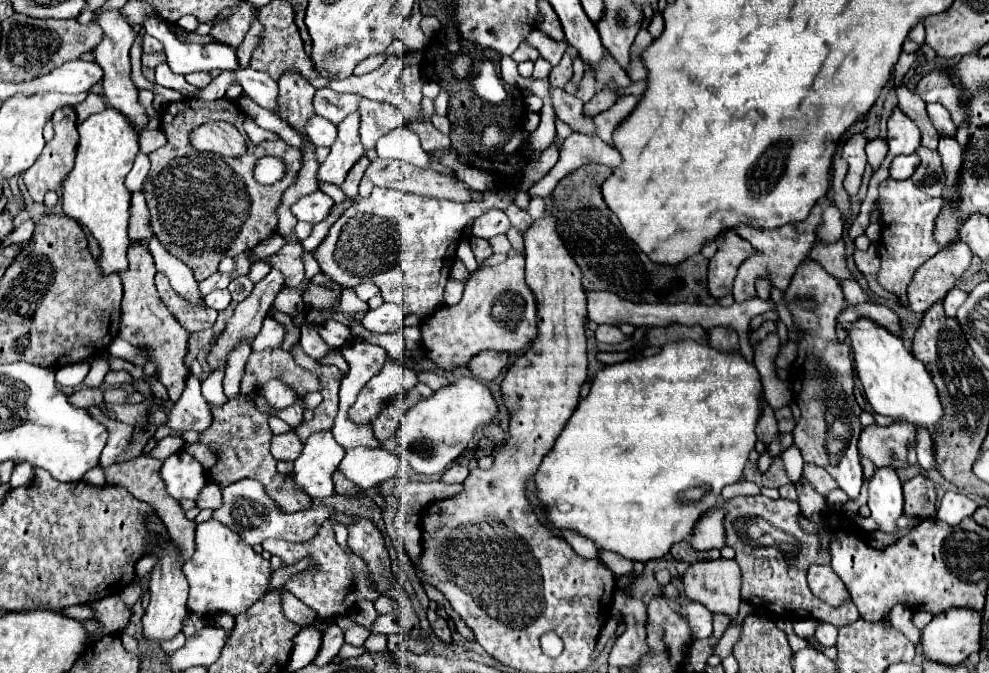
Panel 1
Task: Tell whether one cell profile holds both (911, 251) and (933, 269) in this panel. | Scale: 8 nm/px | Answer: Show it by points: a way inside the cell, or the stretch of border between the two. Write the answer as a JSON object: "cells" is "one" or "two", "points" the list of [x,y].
{"cells":"two","points":[[905,305],[907,302],[906,290],[908,284],[912,281],[914,274],[932,256],[938,253],[939,247]]}

